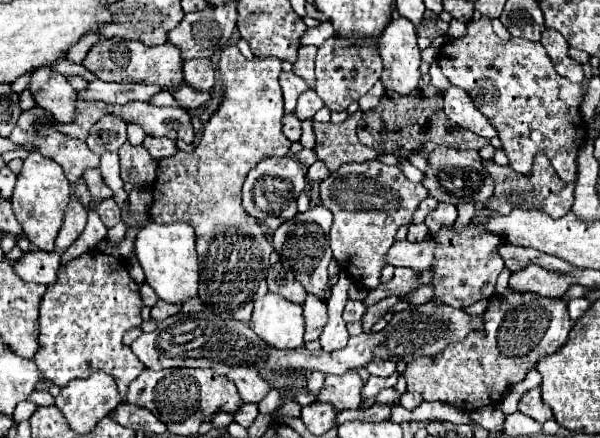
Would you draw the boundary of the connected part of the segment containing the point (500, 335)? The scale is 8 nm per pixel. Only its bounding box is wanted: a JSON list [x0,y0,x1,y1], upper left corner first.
[403,290,571,412]

